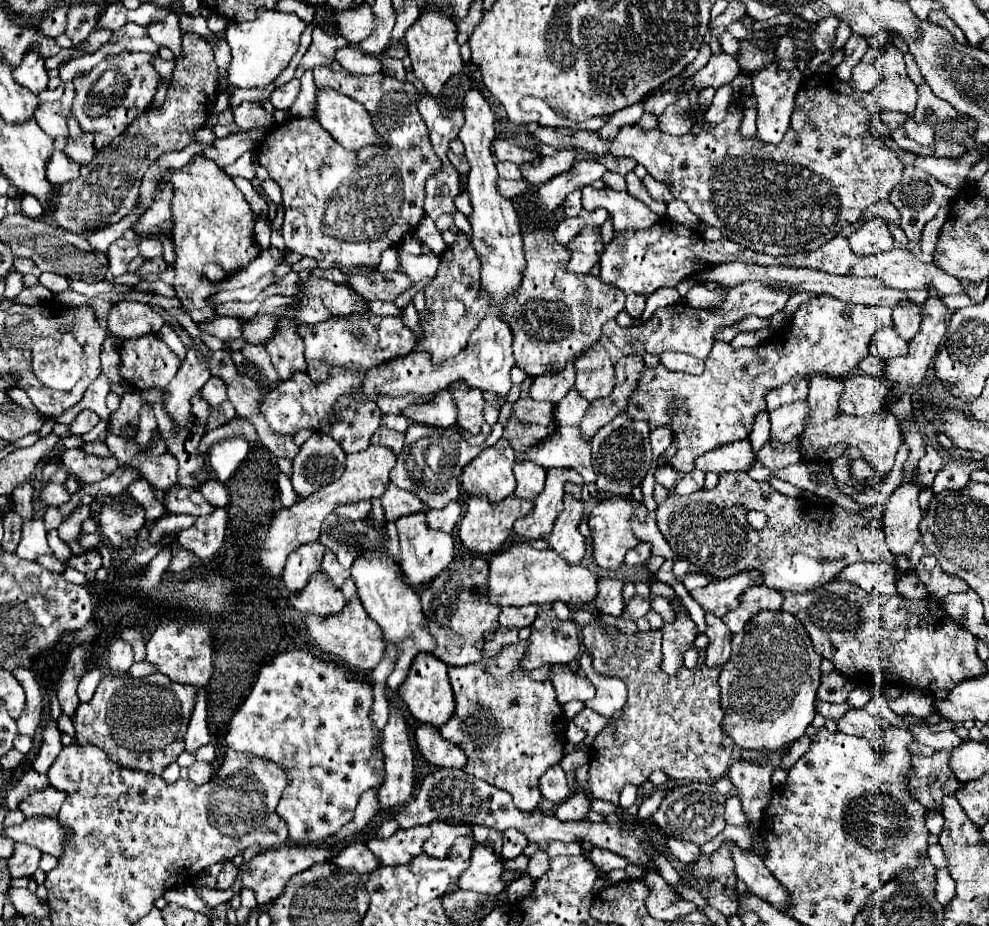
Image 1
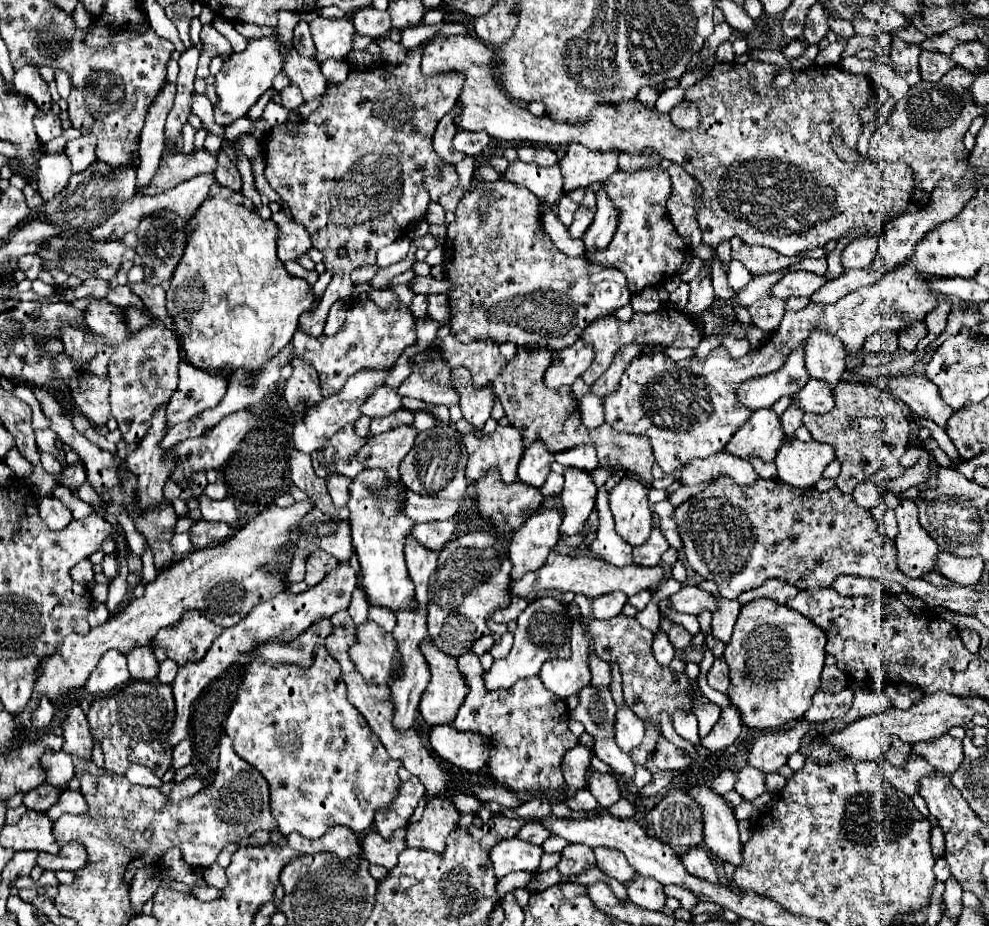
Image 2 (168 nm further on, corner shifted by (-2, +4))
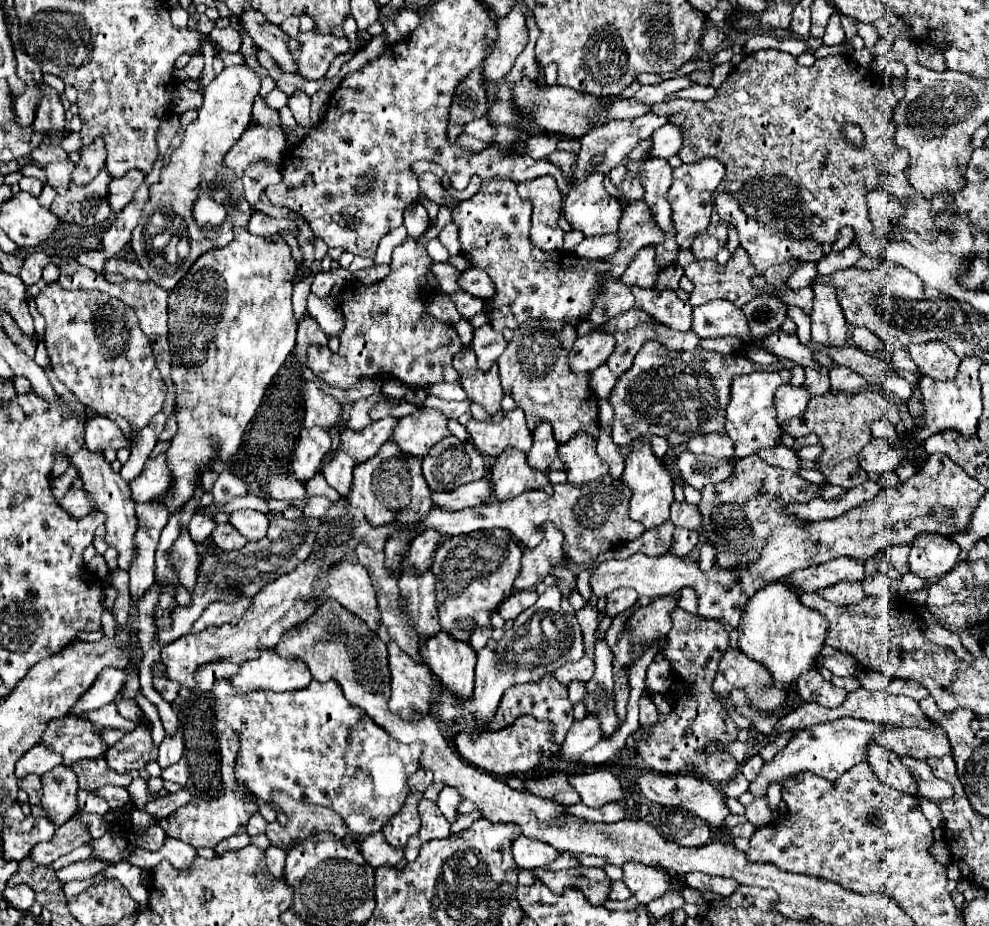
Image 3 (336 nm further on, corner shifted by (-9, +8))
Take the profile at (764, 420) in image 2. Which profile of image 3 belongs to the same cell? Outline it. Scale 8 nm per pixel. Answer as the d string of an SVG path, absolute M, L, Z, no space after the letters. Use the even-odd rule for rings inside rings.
M790 384L780 386L776 390L776 396L774 396L774 408L776 408L778 424L782 426L784 422L800 416L802 410L806 410L808 400L810 400L810 396L806 394L804 386L800 386L800 388L794 388Z

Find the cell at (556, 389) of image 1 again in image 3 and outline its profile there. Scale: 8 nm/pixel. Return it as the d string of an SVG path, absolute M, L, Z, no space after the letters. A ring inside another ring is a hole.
M596 330L594 334L580 336L574 342L570 356L568 356L570 370L574 374L592 372L606 362L606 358L612 354L612 350L614 350L614 336L612 334L602 334L600 330Z

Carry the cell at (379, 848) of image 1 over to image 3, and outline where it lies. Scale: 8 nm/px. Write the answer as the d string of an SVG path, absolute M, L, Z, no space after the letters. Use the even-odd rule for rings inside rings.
M382 832L366 836L360 844L360 850L366 856L366 862L370 862L370 866L374 866L374 868L394 866L404 858L404 848L390 846L386 842L386 838L382 836Z

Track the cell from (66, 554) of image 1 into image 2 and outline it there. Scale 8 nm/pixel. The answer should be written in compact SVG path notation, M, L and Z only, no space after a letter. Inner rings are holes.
M45 496L41 498L41 504L39 504L39 514L41 514L41 520L51 528L51 530L63 530L71 520L73 520L73 514L67 506L63 506L57 498L53 496Z

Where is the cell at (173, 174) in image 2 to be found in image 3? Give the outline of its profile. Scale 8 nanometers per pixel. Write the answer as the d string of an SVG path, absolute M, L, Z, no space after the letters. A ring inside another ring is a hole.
M130 170L130 174L126 174L124 178L114 178L110 182L110 194L108 194L110 208L114 212L124 210L124 206L128 206L134 200L134 192L140 188L144 178L146 174L142 170Z

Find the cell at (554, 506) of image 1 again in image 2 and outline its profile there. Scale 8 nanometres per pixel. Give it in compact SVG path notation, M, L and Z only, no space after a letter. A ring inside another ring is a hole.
M539 510L539 514L527 518L527 522L515 530L511 544L509 544L509 560L513 564L513 572L511 572L511 580L519 580L523 578L527 572L531 570L539 570L539 566L545 566L547 562L547 554L551 552L551 548L557 544L559 540L559 526L561 526L561 518L563 514L559 510Z

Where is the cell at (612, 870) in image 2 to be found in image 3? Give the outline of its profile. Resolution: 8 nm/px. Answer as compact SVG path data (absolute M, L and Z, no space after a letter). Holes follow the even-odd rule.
M630 860L630 862L622 864L622 872L624 872L622 882L632 890L632 894L642 904L652 902L670 890L672 878L664 870L656 870L656 868Z

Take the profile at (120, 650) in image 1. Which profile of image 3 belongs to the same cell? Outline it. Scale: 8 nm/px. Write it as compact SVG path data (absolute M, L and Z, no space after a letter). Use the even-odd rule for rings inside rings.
M122 668L102 670L102 674L98 674L94 686L90 686L90 690L86 694L82 694L82 698L78 698L78 702L70 708L70 712L82 714L86 710L102 708L102 706L114 702L114 698L126 684L126 678L128 678L128 674Z

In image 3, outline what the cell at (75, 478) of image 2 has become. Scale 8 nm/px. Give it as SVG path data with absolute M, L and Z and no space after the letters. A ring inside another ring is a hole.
M94 416L88 418L86 422L86 448L90 452L104 452L106 448L124 448L126 446L126 438L122 436L120 428L104 418L104 416Z

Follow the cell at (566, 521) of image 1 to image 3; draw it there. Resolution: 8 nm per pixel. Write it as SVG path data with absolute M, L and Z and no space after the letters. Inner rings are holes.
M578 434L578 438L560 444L558 458L564 462L568 482L572 482L574 486L598 482L608 474L608 468L596 454L596 440L586 438L586 434Z

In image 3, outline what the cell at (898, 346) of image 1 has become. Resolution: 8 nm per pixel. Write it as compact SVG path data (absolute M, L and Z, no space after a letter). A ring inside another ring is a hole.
M852 328L850 338L860 350L864 350L868 354L874 354L874 352L880 352L882 348L886 348L882 338L878 338L874 332L870 332L866 328Z

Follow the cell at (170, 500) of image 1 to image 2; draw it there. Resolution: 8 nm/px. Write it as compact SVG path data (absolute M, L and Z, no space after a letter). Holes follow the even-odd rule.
M203 494L203 496L199 496L199 510L201 510L201 516L211 522L227 522L229 526L235 526L239 522L239 514L237 514L235 502L231 498L209 500Z

